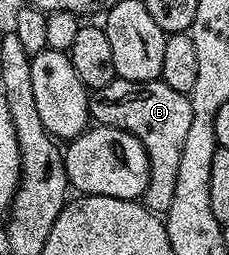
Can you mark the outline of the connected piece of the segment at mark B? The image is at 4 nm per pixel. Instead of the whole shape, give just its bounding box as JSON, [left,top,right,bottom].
[88,78,191,211]

